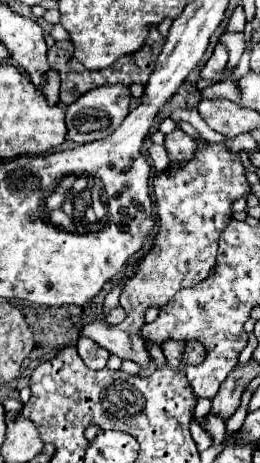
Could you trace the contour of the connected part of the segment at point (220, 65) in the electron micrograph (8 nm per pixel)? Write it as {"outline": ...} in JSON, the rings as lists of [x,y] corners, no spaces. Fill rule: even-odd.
{"outline":[[[217,44],[213,56],[207,60],[207,64],[201,70],[201,78],[213,78],[227,66],[227,48],[223,44]]]}

